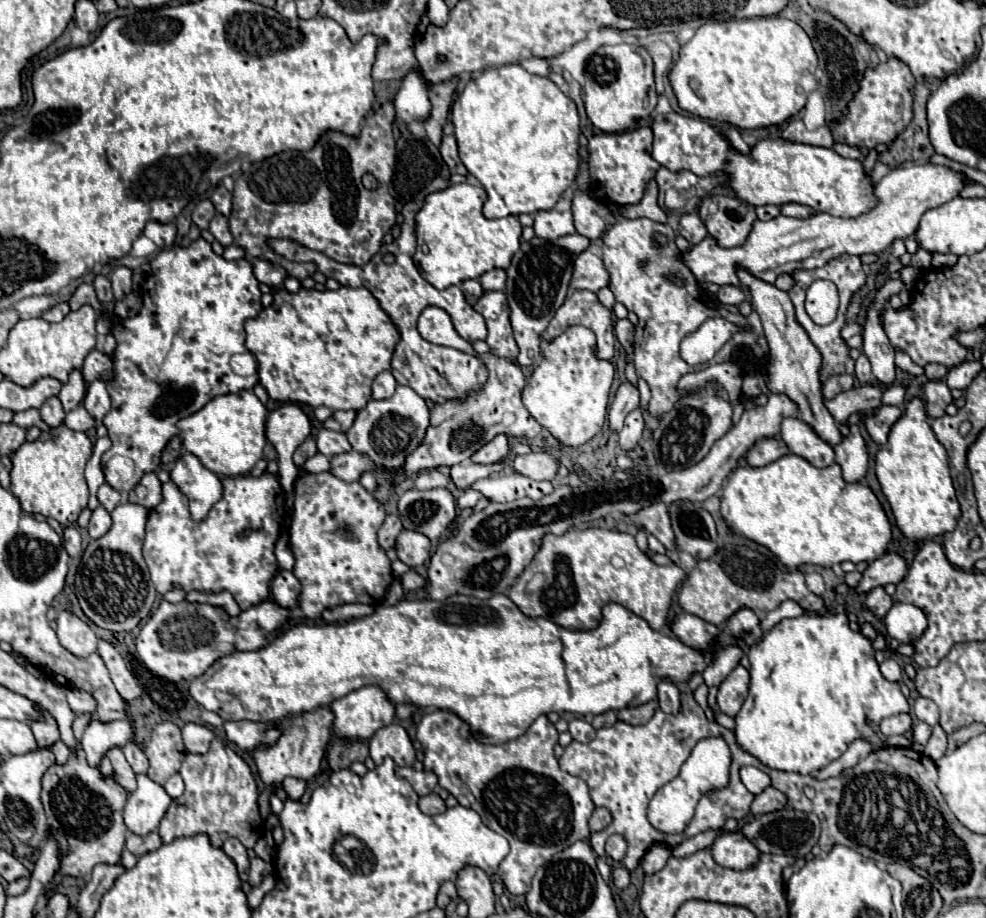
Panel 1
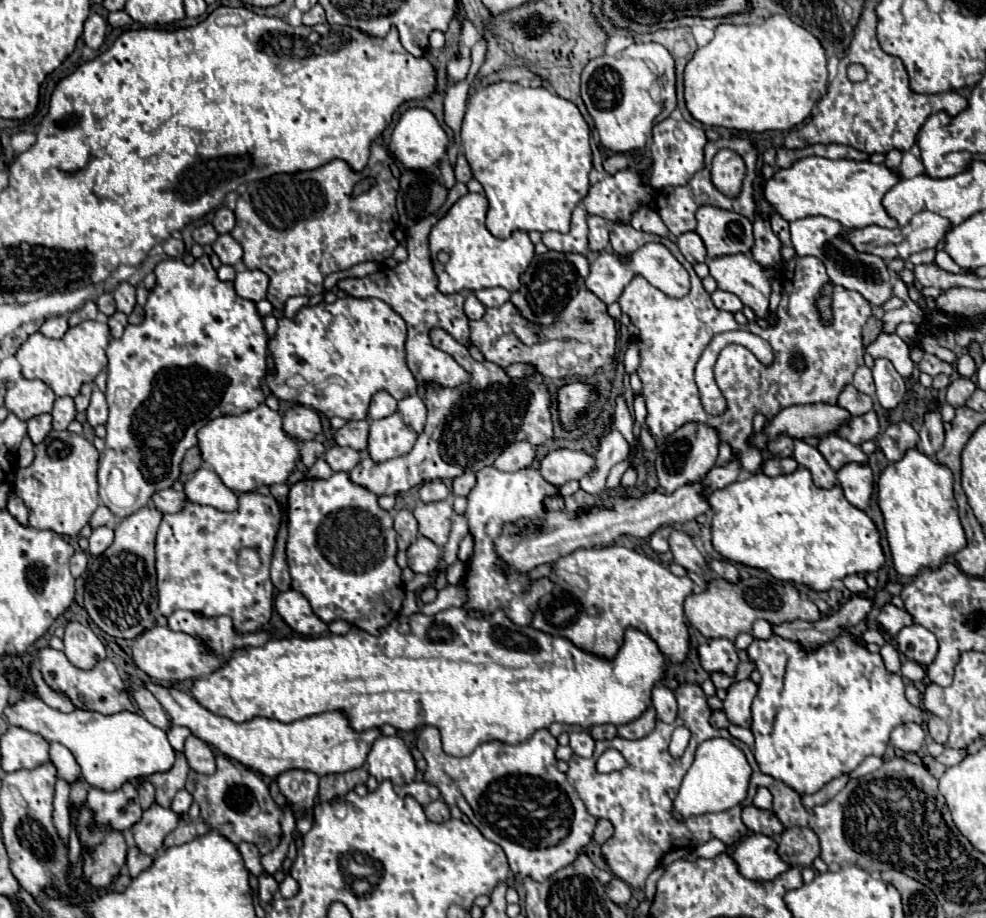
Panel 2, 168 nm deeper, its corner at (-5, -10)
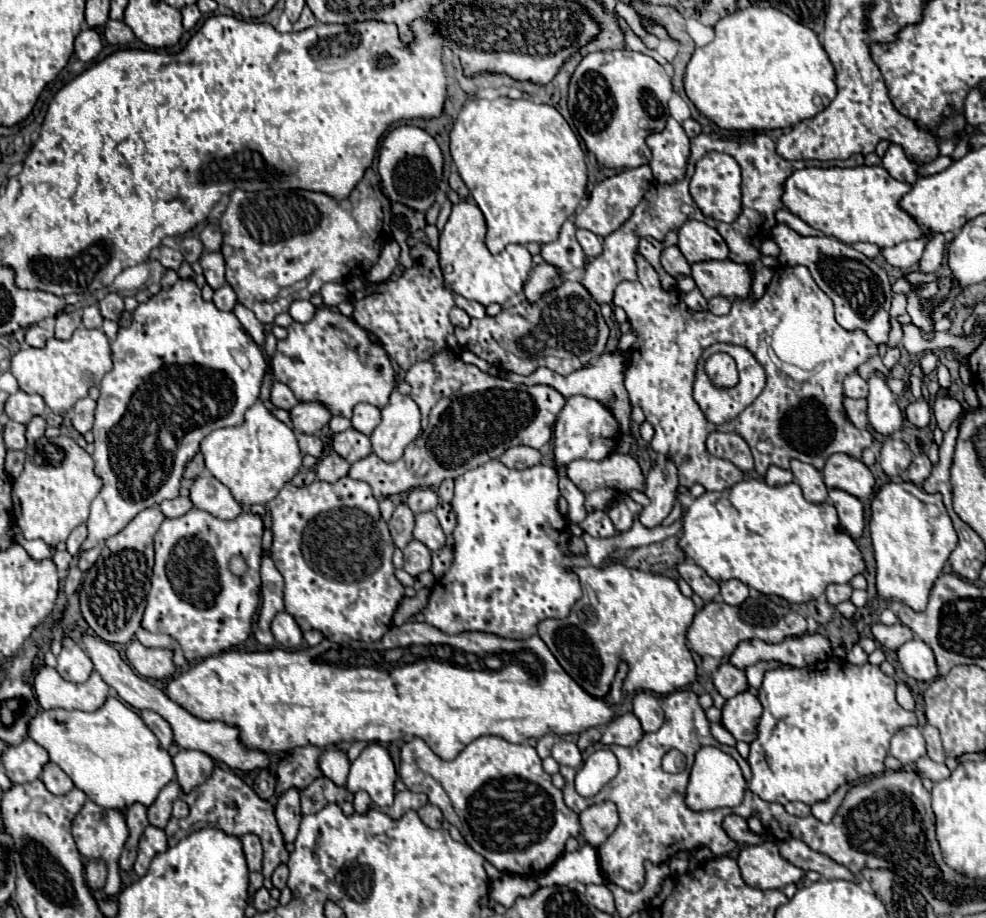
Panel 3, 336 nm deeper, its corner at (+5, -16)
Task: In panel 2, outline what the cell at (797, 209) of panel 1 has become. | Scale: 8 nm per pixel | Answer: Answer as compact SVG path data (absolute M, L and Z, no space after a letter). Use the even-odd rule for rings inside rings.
M812 216L812 218L800 218L790 222L790 236L792 246L798 256L816 256L824 262L828 276L834 284L840 284L848 290L860 292L870 304L882 304L892 296L892 284L890 284L890 272L886 268L886 262L874 254L862 254L852 248L844 238L840 238L842 226L830 218L824 216Z

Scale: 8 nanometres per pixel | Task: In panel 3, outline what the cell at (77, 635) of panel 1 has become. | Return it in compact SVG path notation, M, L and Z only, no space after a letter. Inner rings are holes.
M64 638L56 670L68 682L86 682L94 672L94 664L74 640Z

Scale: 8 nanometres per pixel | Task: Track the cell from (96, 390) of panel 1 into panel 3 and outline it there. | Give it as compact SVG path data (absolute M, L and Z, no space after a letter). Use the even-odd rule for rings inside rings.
M82 398L76 402L74 410L72 410L72 426L80 432L80 434L86 434L92 424L94 424L94 408L96 408L96 402L92 398Z

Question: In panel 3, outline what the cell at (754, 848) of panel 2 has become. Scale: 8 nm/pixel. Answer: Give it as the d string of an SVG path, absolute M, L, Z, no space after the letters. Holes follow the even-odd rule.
M762 842L748 846L740 852L738 864L746 884L754 888L778 888L786 884L798 884L804 878L804 870L790 864L780 856L778 842Z

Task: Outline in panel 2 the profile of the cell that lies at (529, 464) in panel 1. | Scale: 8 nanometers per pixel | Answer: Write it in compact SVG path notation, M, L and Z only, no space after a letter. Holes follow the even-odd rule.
M554 450L540 462L540 474L552 486L562 488L568 480L580 480L584 474L592 472L594 460L586 452L574 450Z

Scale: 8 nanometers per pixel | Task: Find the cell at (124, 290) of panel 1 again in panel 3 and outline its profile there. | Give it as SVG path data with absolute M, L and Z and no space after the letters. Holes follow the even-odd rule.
M116 292L106 294L106 298L102 298L102 300L98 302L98 306L100 306L100 312L102 312L104 318L116 320L116 322L120 320L120 316L122 316L122 312L124 312L124 300L122 300Z

